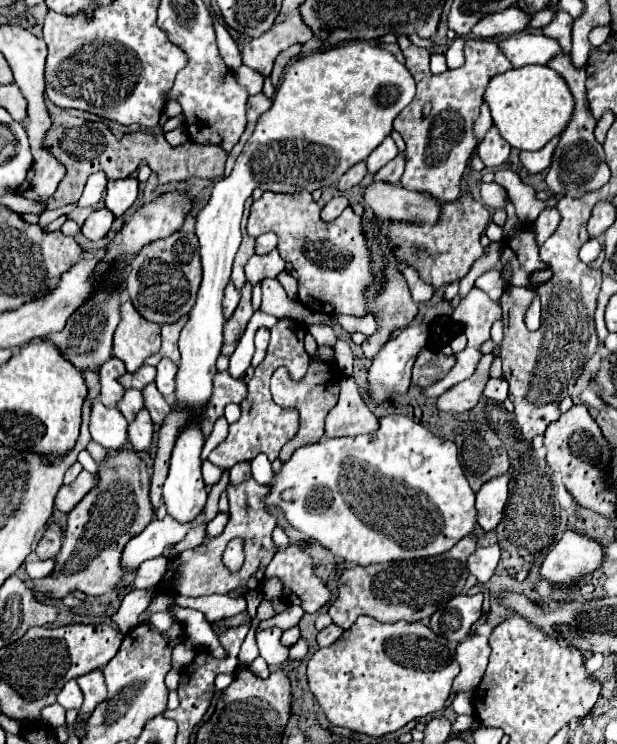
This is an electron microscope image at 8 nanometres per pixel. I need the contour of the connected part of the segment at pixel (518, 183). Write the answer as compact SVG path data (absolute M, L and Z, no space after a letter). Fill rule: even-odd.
M498 170L496 172L496 184L504 186L504 190L508 192L508 198L512 200L514 208L516 208L516 216L524 222L524 224L532 224L538 218L540 212L548 207L555 207L558 198L552 196L546 202L536 200L535 189L532 186L526 186L516 172L512 170Z

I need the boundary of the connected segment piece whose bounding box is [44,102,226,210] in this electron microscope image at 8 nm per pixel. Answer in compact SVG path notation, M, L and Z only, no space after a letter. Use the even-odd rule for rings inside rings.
M48 102L48 112L52 116L52 128L48 130L44 148L48 148L66 168L66 176L58 184L58 190L46 202L46 208L50 210L78 202L82 196L84 184L92 172L106 172L108 180L126 178L140 166L140 162L146 162L152 168L152 172L158 174L160 184L180 182L180 180L190 180L190 178L216 180L224 174L226 154L218 146L200 146L194 142L170 146L162 134L154 136L148 132L132 132L116 140L116 136L102 122L88 122L82 118L74 118L66 110L54 106L52 102Z

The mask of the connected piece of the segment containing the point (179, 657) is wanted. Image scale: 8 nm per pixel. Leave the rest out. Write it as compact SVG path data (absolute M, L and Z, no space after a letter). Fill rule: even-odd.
M181 642L172 651L172 668L182 670L184 666L188 666L192 662L192 656L196 656L196 650L192 650L192 646L187 646L184 642Z

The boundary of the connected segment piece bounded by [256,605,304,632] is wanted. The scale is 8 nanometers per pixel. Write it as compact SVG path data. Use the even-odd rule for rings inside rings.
M292 605L289 606L285 611L276 614L271 619L262 621L258 628L258 630L264 630L266 628L278 627L281 630L287 630L299 624L301 617L304 615L304 611L300 606Z

